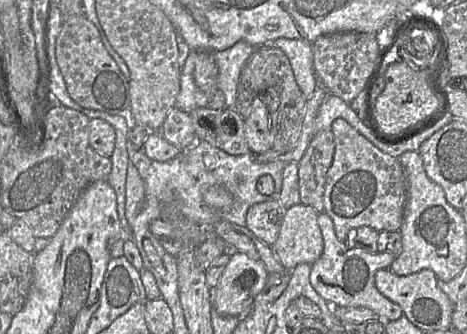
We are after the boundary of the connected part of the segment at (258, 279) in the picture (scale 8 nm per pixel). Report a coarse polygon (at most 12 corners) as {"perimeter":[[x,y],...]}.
{"perimeter":[[234,251],[211,304],[241,317],[262,291],[264,265]]}

